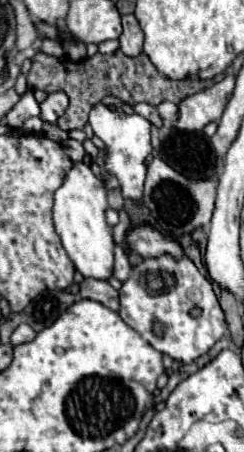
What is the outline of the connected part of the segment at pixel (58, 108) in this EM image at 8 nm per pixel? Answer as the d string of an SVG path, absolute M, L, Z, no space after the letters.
M52 92L42 104L40 104L40 118L44 122L56 124L56 120L64 114L68 106L68 96L64 92Z

